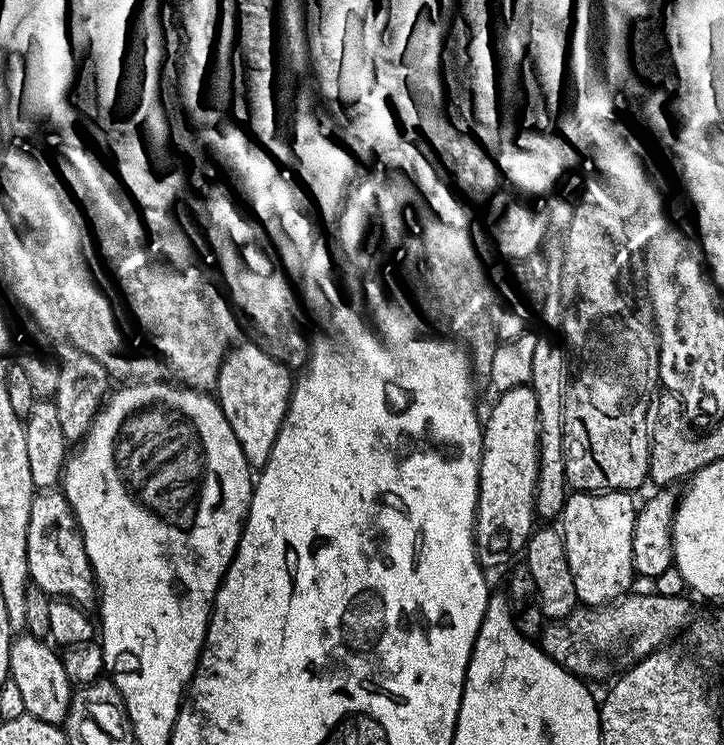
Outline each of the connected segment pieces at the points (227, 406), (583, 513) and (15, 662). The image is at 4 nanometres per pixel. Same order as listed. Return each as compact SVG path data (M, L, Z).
M237 343L225 356L216 379L214 396L226 422L230 422L230 430L234 430L234 438L238 438L238 446L242 446L242 454L253 469L259 470L270 458L270 450L274 450L278 430L286 418L294 376L259 343L244 343Z
M573 491L564 501L562 531L566 542L566 562L570 562L576 599L581 605L610 604L631 589L628 587L634 577L632 539L638 511L637 501L632 499L627 492Z
M29 634L17 635L12 641L12 649L8 651L8 674L22 693L27 715L42 722L63 725L70 710L74 686L66 678L61 653L51 643Z

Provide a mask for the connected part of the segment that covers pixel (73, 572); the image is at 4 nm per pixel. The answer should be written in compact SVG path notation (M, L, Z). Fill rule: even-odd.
M40 490L33 495L26 546L31 583L40 587L49 598L71 600L85 610L97 603L96 575L92 573L84 539L76 524L76 515L63 491Z

